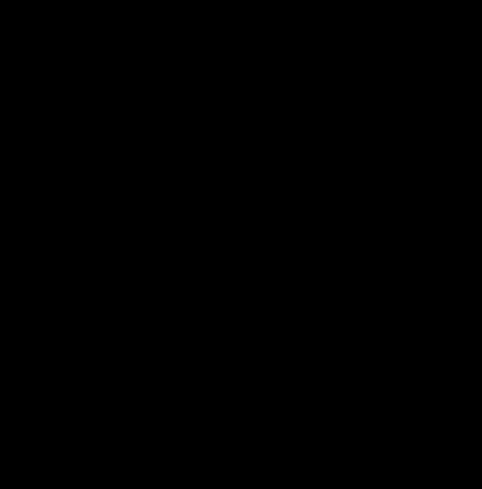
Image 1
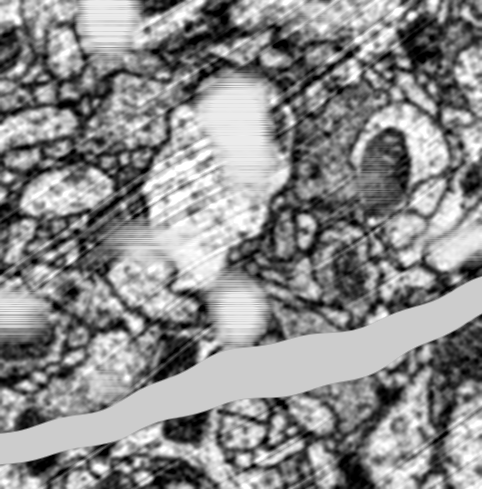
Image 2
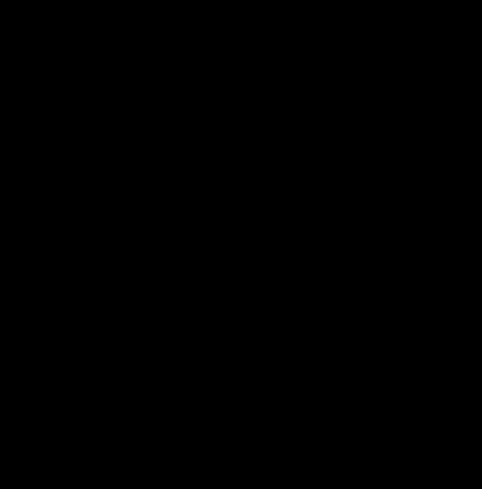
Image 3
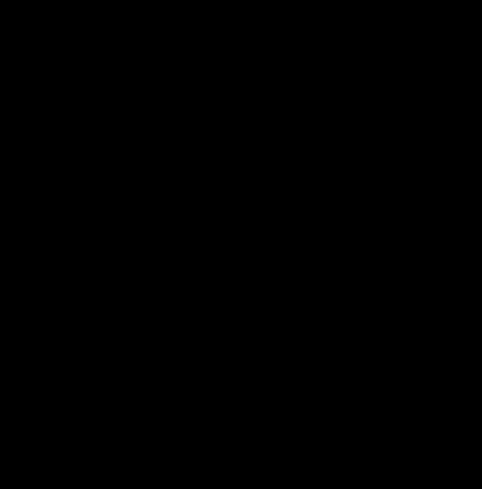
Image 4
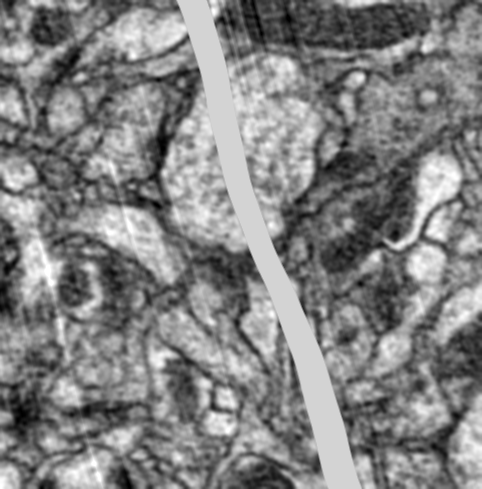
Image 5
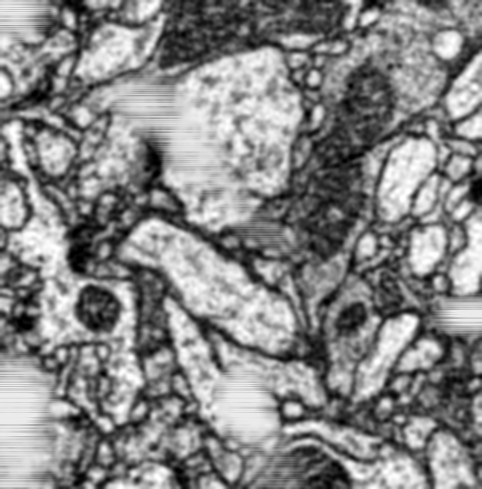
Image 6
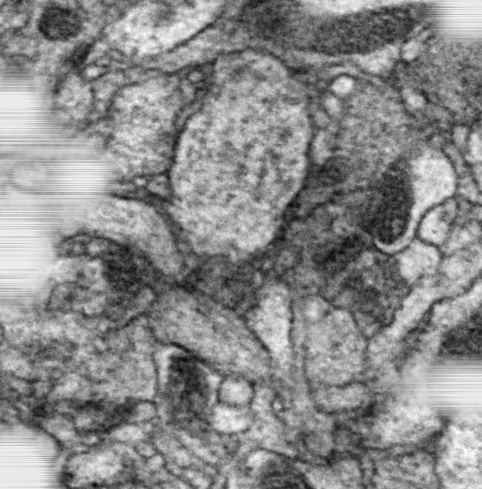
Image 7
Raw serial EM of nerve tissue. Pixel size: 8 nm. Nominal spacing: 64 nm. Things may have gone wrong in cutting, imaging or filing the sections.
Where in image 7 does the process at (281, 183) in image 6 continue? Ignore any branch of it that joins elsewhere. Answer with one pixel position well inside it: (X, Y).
(238, 165)

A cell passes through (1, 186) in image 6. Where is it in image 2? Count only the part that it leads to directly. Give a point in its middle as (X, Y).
(19, 160)

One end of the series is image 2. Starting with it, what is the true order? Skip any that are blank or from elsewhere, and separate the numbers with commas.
2, 7, 5, 6

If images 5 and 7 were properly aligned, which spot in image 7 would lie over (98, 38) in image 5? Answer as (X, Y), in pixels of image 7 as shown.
(108, 34)

